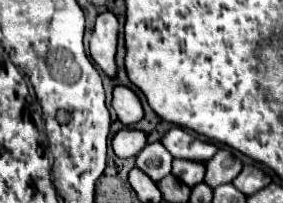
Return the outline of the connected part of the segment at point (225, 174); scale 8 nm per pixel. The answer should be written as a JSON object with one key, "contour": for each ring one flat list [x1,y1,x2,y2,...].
{"contour":[[220,149,206,163,206,177,204,177,204,181,210,187,218,187,218,185,224,185,224,183,232,183,240,171,242,171,242,161,232,151]]}

